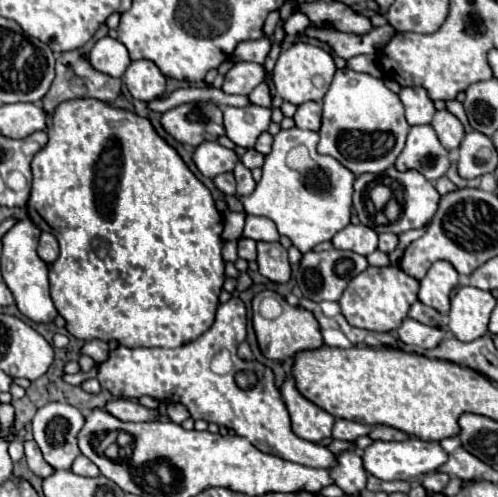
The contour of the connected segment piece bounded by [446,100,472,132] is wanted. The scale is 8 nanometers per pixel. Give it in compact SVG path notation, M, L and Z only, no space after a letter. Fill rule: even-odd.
M448 100L446 102L446 108L448 108L448 112L452 112L462 124L464 124L464 128L466 128L466 132L470 132L472 128L470 128L470 124L468 124L468 120L466 120L466 114L464 114L464 108L462 108L462 104L458 102L458 100Z

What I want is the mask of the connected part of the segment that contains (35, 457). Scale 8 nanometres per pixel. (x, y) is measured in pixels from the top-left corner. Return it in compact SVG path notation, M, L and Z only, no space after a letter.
M24 440L24 452L26 452L28 466L34 474L38 474L40 478L46 478L46 474L54 474L54 470L50 470L46 462L42 462L42 452L38 450L38 444L34 440Z

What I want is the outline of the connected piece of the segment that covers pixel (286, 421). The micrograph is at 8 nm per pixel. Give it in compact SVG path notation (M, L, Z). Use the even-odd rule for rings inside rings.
M232 298L226 304L220 304L216 310L216 320L196 342L190 342L178 350L166 348L124 348L118 346L110 352L110 358L98 368L98 382L116 398L134 398L152 396L162 402L180 402L188 408L194 420L202 418L206 422L216 422L218 426L232 428L238 436L250 438L262 452L278 454L290 462L302 466L334 466L334 454L326 446L318 446L298 438L292 430L288 410L280 396L280 390L274 384L274 374L264 364L252 360L240 360L236 348L246 340L246 306L240 298ZM220 350L232 354L234 370L254 370L260 378L258 386L252 390L240 390L234 384L234 372L220 376L210 370L210 362Z

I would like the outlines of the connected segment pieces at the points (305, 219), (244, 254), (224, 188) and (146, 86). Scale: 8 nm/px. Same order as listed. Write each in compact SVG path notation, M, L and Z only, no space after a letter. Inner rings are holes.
M290 128L280 130L274 136L272 152L266 156L266 162L262 166L262 180L258 182L258 188L249 196L238 196L244 210L252 216L266 216L270 218L278 232L288 236L292 244L304 254L312 250L316 244L332 240L332 236L350 224L350 208L352 208L352 182L356 176L346 170L336 158L322 156L316 152L318 134L312 130L302 128ZM296 144L304 144L310 150L310 158L314 160L312 172L298 172L288 168L286 154Z
M242 238L242 240L238 242L238 256L244 258L244 260L248 260L248 262L254 262L256 256L258 256L258 252L256 252L256 242L254 242L254 240L248 240L248 238Z
M224 172L224 174L216 176L214 184L226 196L234 196L236 194L236 182L234 182L234 174L232 172Z
M146 60L132 62L126 68L122 82L128 86L130 94L136 100L144 100L144 102L162 96L166 88L164 74L158 70L158 66L154 66L154 62L146 62Z

